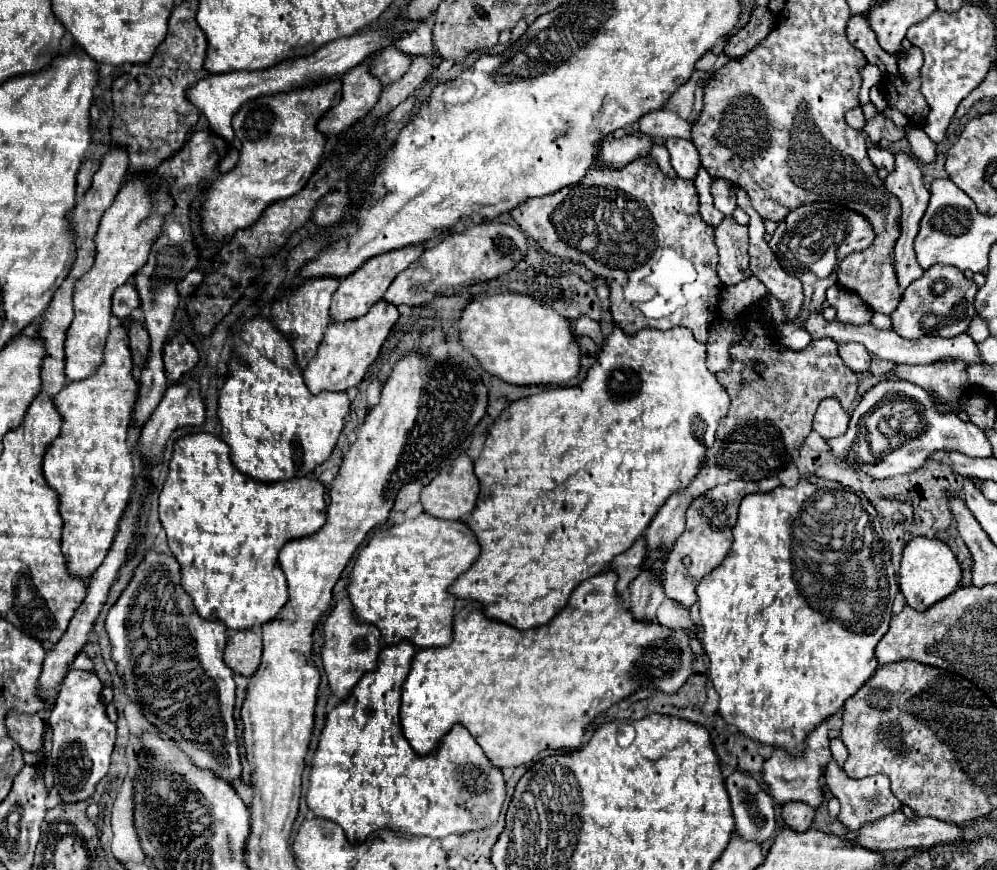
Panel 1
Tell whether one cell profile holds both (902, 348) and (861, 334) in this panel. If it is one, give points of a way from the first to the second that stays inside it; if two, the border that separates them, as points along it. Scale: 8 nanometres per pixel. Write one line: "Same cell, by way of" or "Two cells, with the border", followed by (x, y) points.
Same cell, by way of (881, 342)

